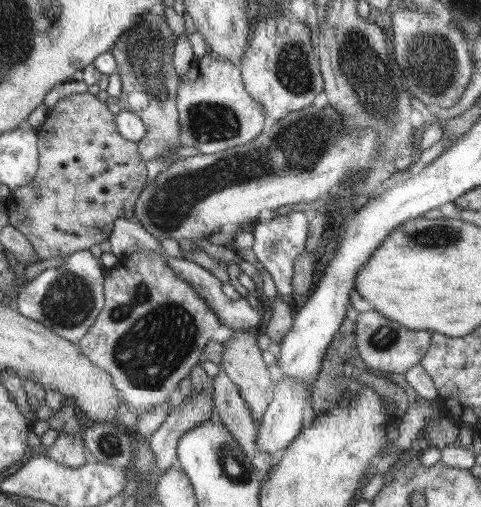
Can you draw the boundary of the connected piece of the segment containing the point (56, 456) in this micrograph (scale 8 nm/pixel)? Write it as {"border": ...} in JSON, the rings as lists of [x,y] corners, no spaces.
{"border":[[[61,431],[55,442],[42,450],[59,464],[68,467],[79,468],[86,463],[82,432],[71,435]]]}

